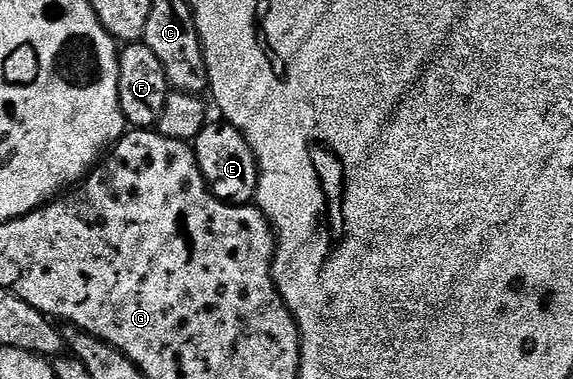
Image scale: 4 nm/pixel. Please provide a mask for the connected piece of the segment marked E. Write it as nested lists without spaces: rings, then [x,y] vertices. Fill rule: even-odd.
[[[224,120],[210,121],[202,128],[195,139],[197,152],[197,163],[201,165],[201,171],[209,191],[219,199],[220,202],[227,202],[235,206],[244,206],[252,203],[257,196],[257,181],[261,171],[257,169],[257,157],[251,148],[251,144],[232,124]]]

